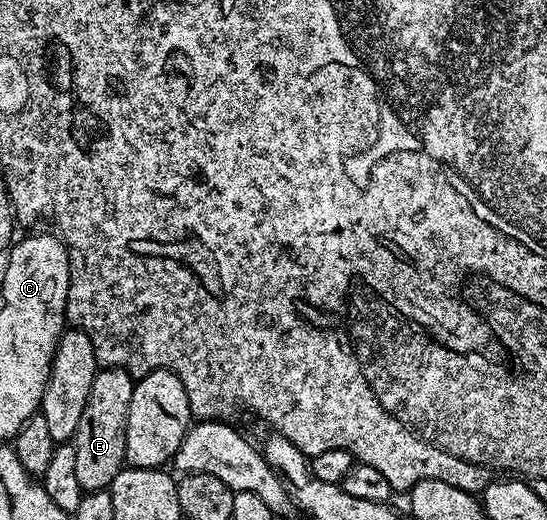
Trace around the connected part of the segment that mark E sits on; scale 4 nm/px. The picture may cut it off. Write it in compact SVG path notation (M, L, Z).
M102 367L92 381L92 389L88 389L88 401L72 440L76 449L76 478L84 493L107 490L116 473L127 466L126 426L135 382L135 376L122 367Z

